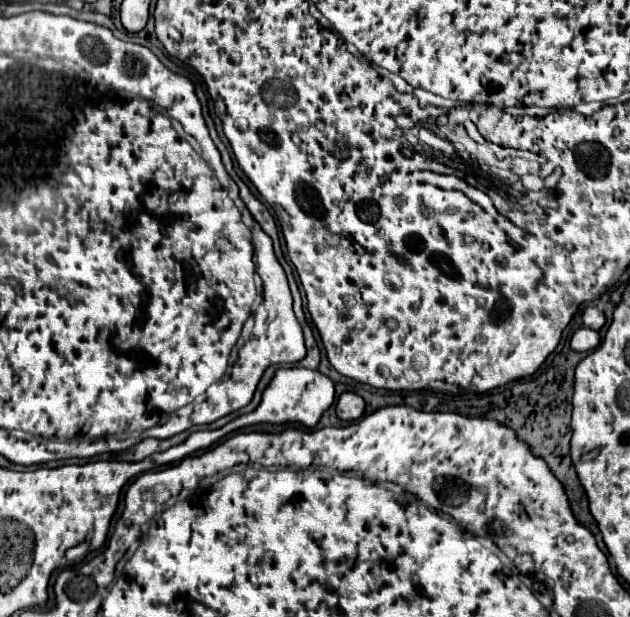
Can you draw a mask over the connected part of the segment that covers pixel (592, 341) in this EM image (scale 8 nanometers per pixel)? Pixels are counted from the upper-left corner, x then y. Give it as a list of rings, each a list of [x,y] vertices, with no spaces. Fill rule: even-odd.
[[[582,327],[578,329],[570,340],[570,347],[576,352],[590,352],[592,349],[596,349],[600,343],[600,335],[598,331],[594,329],[588,329],[588,327]]]

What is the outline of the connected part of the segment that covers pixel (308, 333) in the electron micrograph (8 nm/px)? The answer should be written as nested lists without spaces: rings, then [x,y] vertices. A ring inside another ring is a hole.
[[[296,315],[296,317],[298,317],[298,323],[302,325],[304,339],[306,339],[306,349],[308,349],[308,355],[306,355],[302,361],[298,361],[296,365],[298,365],[298,367],[308,367],[308,369],[318,369],[318,365],[320,365],[320,349],[318,349],[316,341],[314,341],[312,329],[308,327],[304,315]]]

